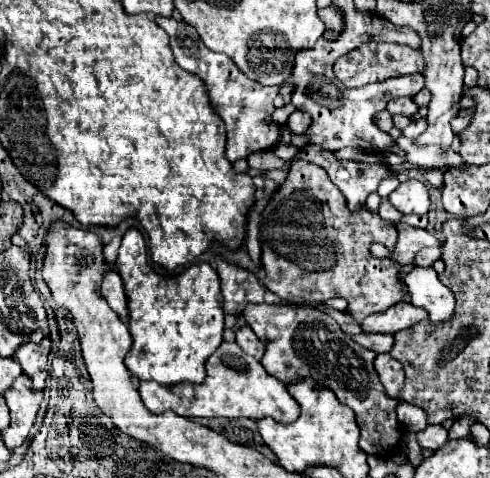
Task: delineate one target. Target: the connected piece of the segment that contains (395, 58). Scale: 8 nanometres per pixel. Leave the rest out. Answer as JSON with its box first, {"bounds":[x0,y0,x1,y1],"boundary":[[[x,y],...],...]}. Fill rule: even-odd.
{"bounds":[334,44,424,88],"boundary":[[[364,44],[348,54],[344,58],[338,58],[334,64],[334,76],[346,86],[346,88],[358,88],[372,82],[382,82],[400,74],[414,74],[422,72],[424,60],[420,50],[412,50],[410,46],[396,46],[396,44]]]}

